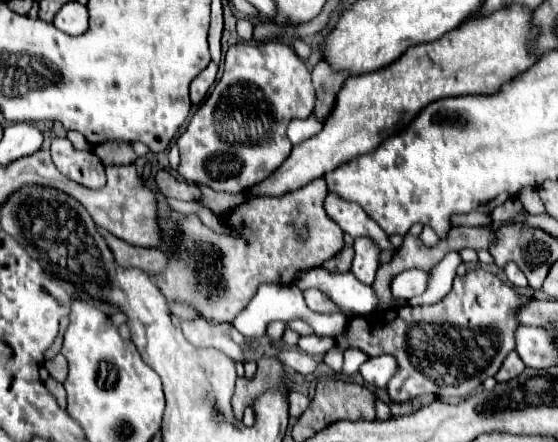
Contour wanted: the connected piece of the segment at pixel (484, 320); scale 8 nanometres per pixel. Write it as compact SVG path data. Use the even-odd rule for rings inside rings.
M483 268L457 276L453 290L431 306L399 306L371 312L369 316L349 318L347 330L335 338L341 350L357 348L367 356L391 354L397 360L397 372L387 384L395 402L405 402L421 394L467 398L481 382L493 376L503 358L515 348L515 330L519 328L519 306L527 302L511 286Z

